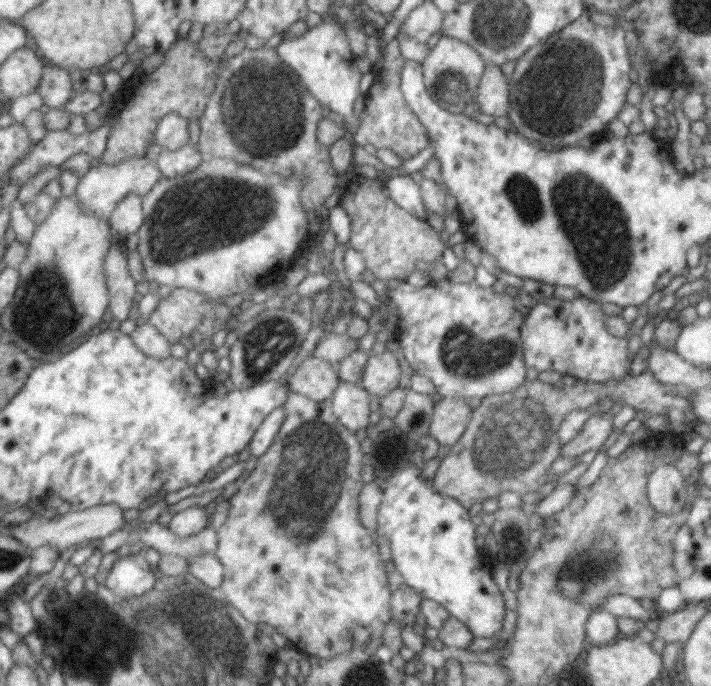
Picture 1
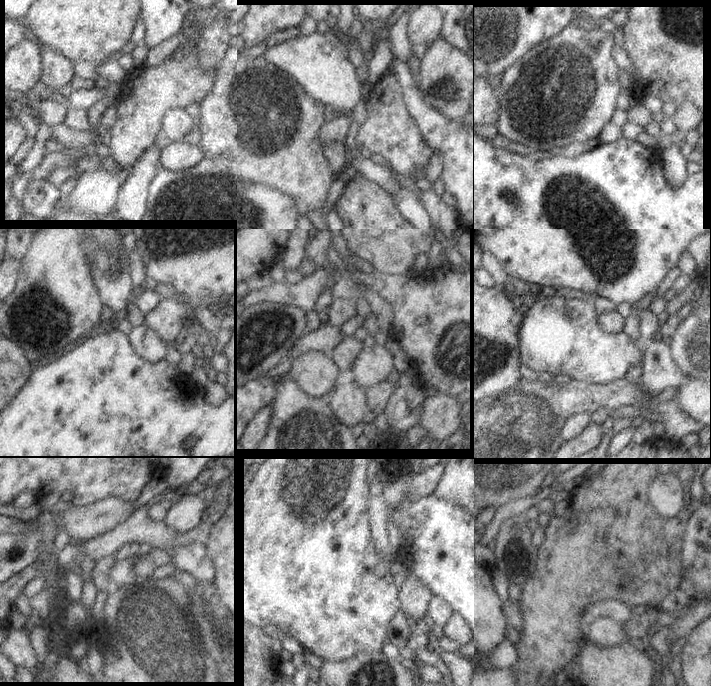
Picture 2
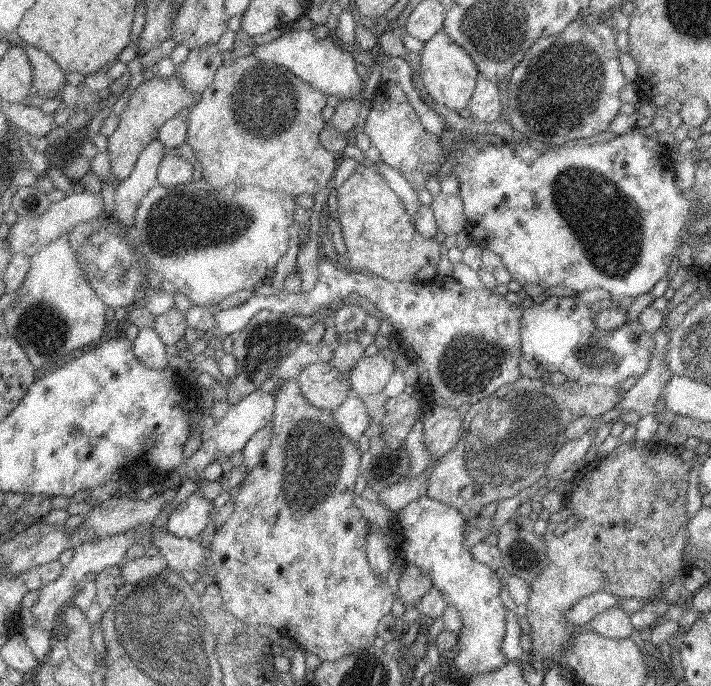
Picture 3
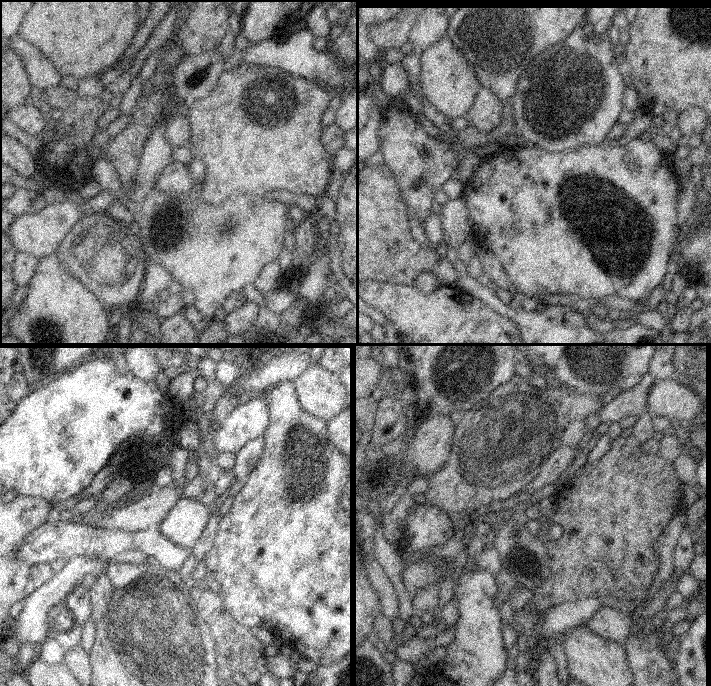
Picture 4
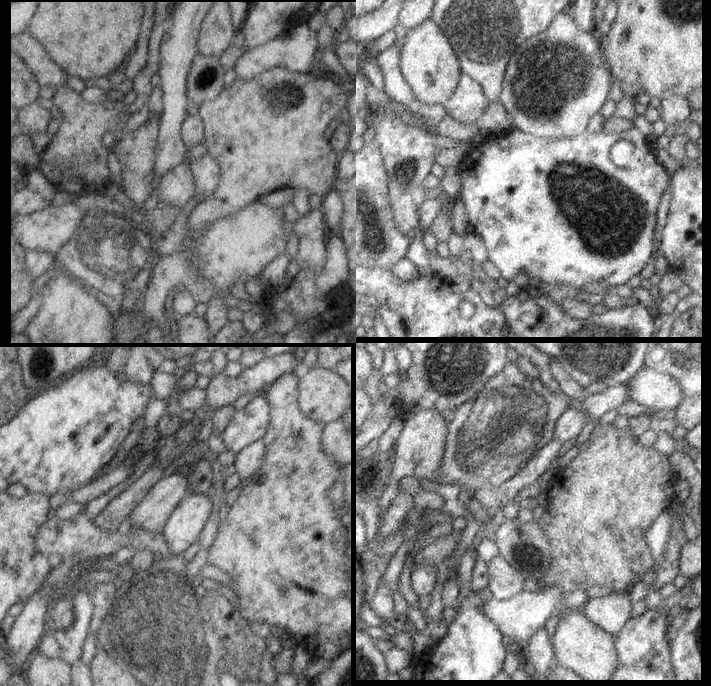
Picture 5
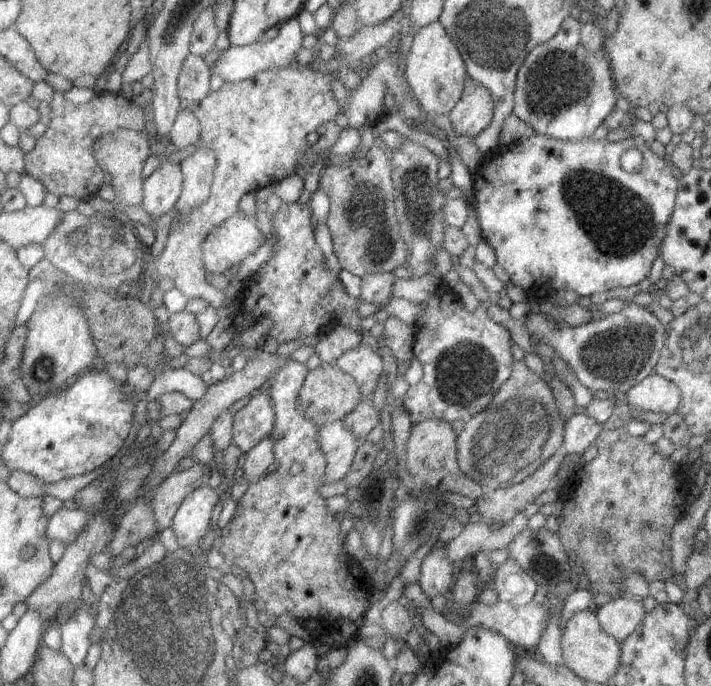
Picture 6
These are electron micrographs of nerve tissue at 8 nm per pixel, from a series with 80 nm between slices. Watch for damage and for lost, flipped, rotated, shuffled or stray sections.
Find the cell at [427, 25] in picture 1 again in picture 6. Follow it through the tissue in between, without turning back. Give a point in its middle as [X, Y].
[426, 6]

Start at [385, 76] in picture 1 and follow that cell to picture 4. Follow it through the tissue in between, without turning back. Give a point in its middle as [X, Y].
[422, 164]

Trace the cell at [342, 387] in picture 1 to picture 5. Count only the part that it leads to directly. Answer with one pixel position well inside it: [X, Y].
[341, 446]

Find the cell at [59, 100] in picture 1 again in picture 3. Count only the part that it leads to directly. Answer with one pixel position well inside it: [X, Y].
[46, 75]

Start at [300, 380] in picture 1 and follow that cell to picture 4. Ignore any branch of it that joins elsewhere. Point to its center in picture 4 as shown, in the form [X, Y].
[319, 391]

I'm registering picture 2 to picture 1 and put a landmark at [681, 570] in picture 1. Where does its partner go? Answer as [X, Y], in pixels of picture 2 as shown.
[680, 576]

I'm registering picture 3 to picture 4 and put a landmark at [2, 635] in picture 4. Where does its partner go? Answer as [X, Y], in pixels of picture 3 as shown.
[8, 630]

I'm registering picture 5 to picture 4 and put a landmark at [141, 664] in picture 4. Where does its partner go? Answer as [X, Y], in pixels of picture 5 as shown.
[142, 663]

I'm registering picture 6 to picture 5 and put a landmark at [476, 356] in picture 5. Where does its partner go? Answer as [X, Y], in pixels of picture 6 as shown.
[487, 363]

